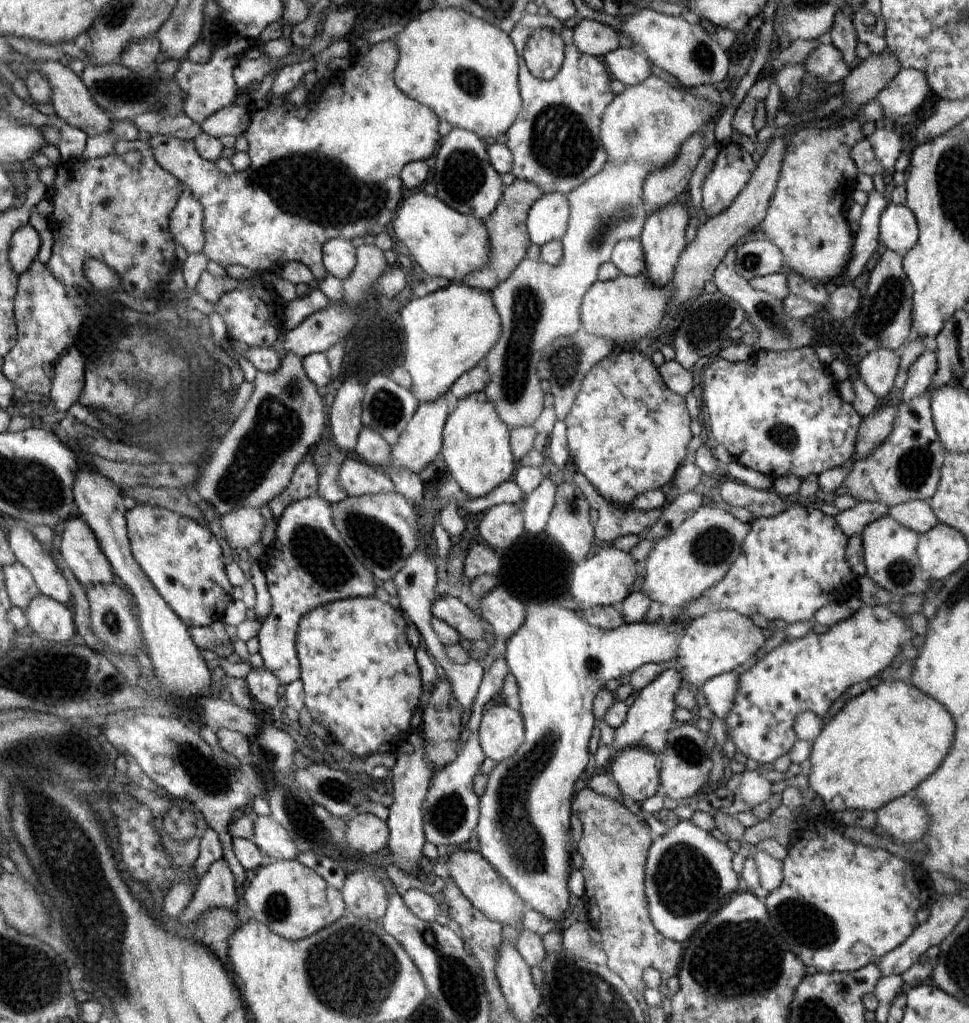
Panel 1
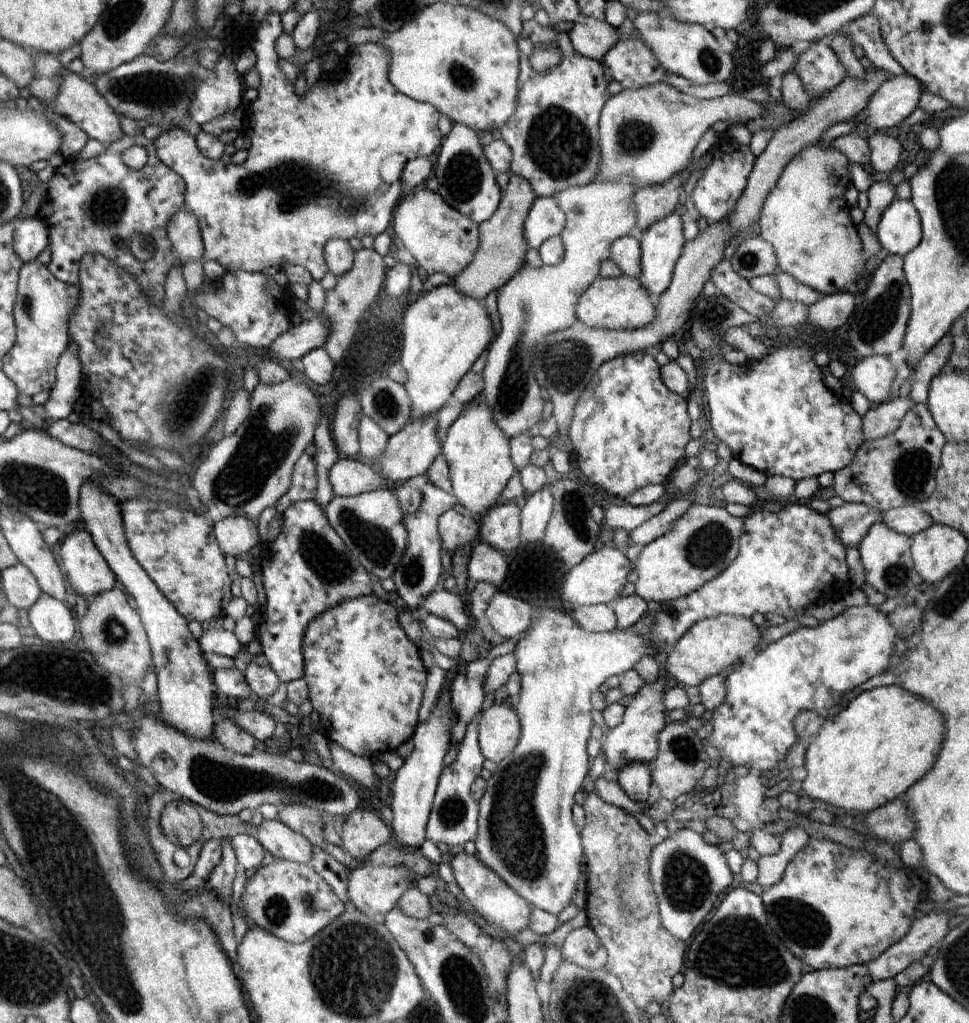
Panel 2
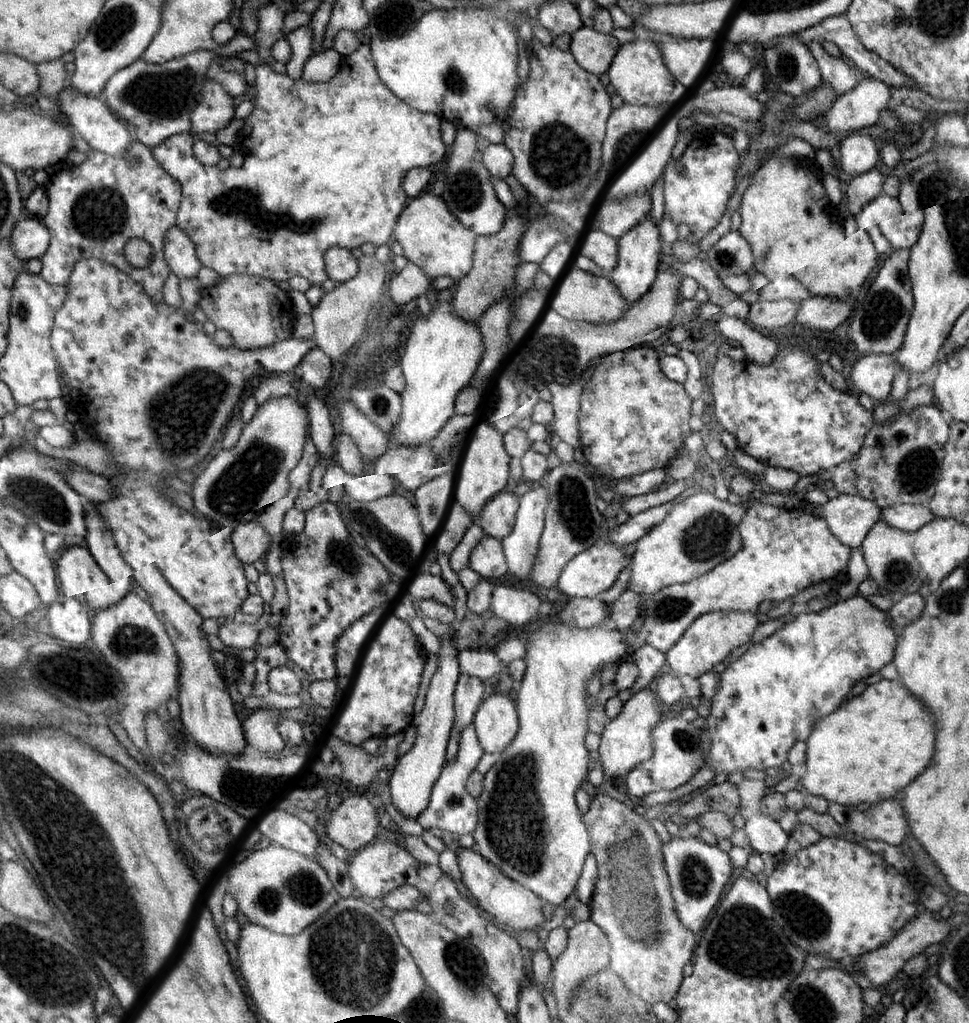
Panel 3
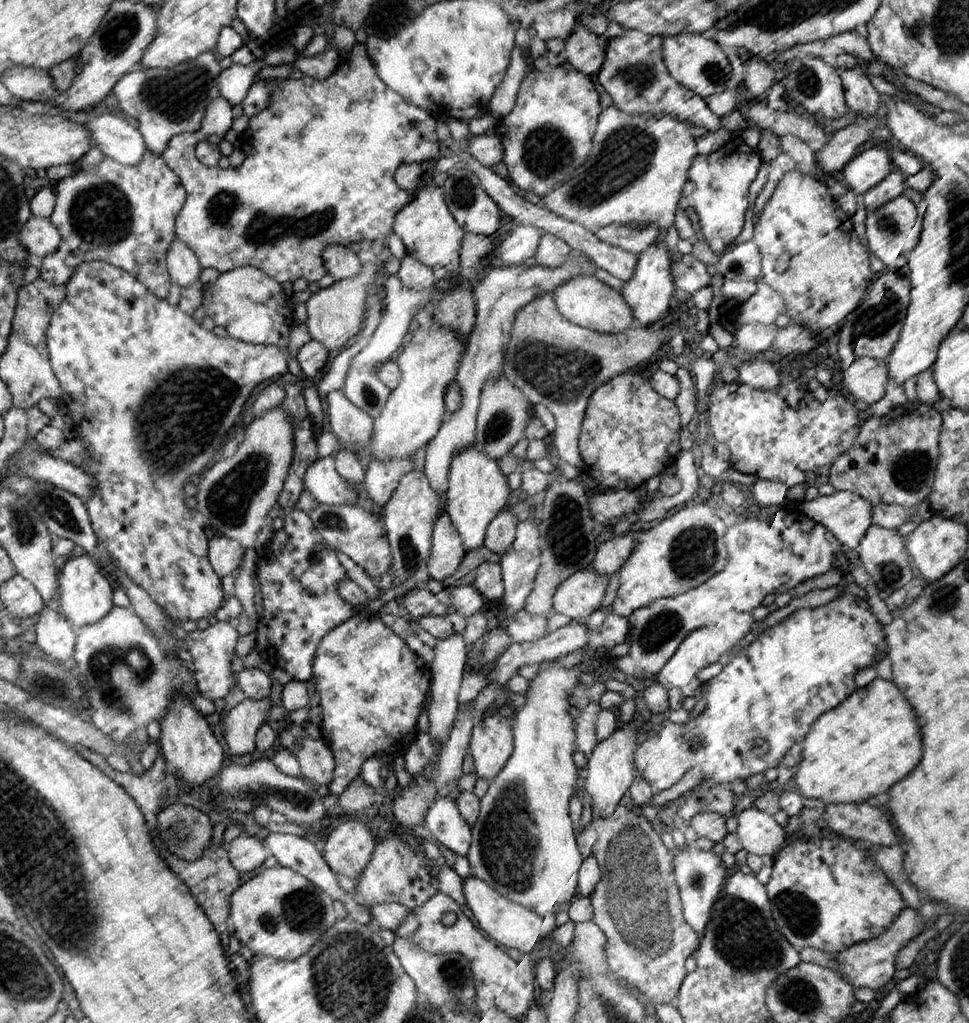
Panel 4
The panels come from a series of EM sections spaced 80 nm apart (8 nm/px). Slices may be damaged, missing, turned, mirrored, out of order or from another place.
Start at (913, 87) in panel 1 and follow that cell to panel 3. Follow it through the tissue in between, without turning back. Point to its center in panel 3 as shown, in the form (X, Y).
(861, 108)

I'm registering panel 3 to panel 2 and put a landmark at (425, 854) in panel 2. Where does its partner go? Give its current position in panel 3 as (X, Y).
(423, 843)

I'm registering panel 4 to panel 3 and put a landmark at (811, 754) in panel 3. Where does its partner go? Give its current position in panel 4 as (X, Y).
(810, 752)

